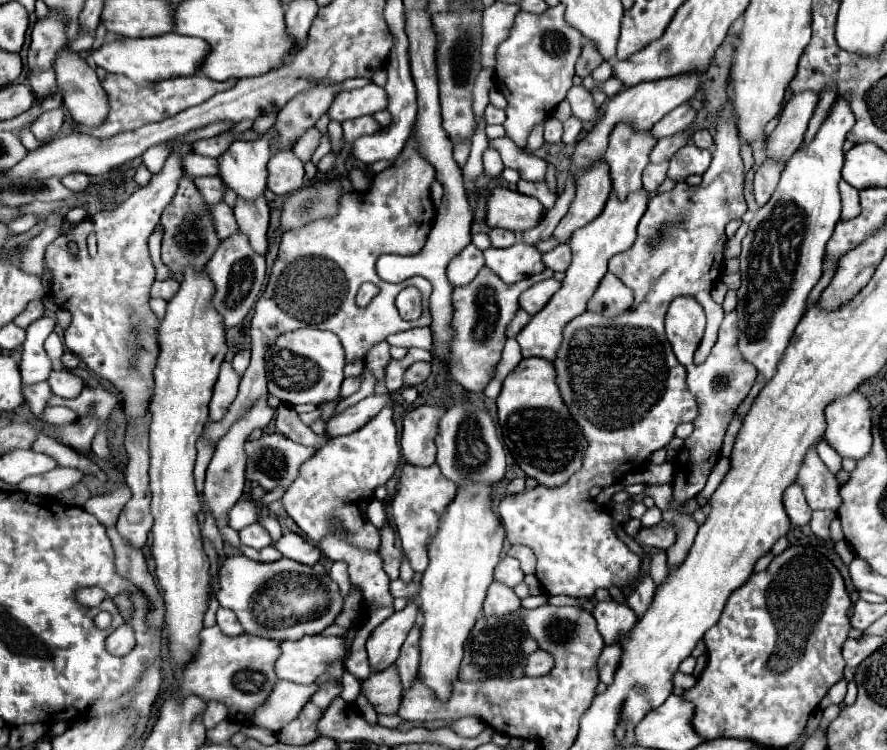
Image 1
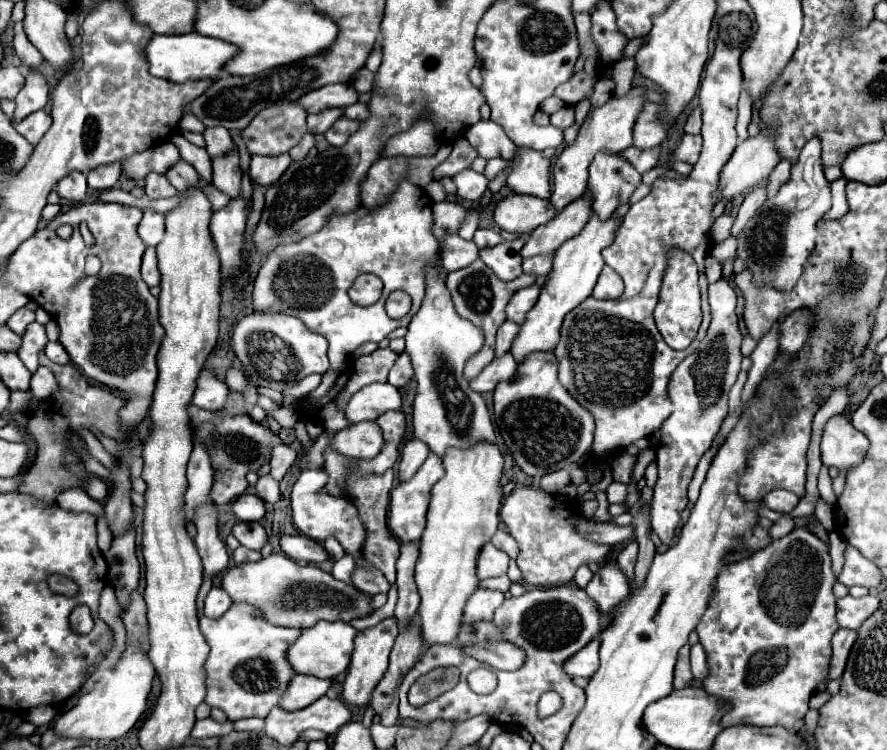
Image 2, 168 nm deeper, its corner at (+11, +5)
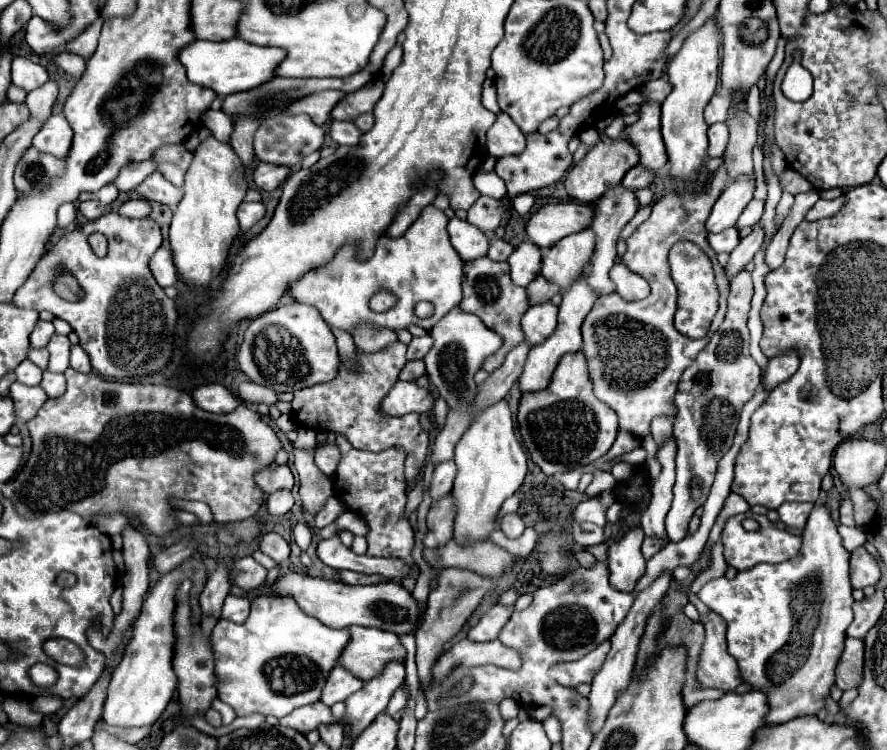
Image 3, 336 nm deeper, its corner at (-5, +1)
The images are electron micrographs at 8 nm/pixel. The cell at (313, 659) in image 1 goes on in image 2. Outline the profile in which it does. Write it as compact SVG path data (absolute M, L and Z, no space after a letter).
M320 621L314 627L302 631L298 641L288 651L288 661L296 673L334 679L348 669L350 655L354 651L354 637L358 633L360 633L358 629L354 629L350 623L344 623L344 621L334 621L334 623Z

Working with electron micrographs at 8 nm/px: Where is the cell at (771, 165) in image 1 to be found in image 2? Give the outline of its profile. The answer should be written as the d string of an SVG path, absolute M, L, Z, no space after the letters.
M758 187L758 189L746 193L744 203L742 203L742 207L738 209L736 221L734 221L734 225L732 225L732 237L738 237L738 235L742 233L744 225L748 223L748 219L760 209L760 205L762 205L764 201L766 201L766 189L764 189L764 187Z

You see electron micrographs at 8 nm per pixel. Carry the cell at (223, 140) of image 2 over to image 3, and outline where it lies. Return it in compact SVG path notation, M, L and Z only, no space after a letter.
M208 109L208 111L204 111L204 121L202 121L202 123L212 131L212 135L214 135L218 141L230 143L230 135L232 135L232 131L234 131L234 125L232 125L232 119L230 119L226 113Z

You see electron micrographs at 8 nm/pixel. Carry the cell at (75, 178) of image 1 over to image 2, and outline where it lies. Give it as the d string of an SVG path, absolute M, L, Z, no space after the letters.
M70 173L56 185L56 193L68 201L80 203L86 199L86 177L82 173Z

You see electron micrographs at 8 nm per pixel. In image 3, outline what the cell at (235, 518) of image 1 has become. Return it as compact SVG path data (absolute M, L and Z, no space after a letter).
M284 491L272 493L266 499L266 509L268 509L270 515L284 515L292 509L292 505L294 505L294 499L292 499L290 491L288 493L284 493Z

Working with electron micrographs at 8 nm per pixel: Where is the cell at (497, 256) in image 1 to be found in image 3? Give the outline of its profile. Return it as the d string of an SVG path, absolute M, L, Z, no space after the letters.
M522 241L512 255L508 257L510 263L510 275L512 281L520 287L526 287L538 273L540 273L540 247L530 243L530 241Z

